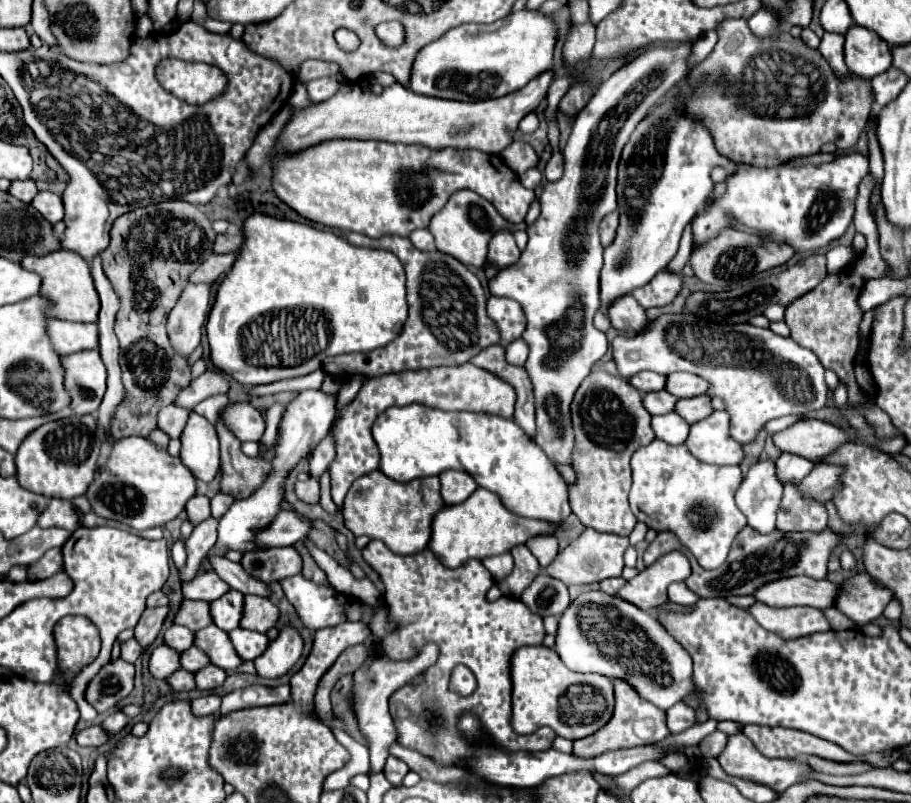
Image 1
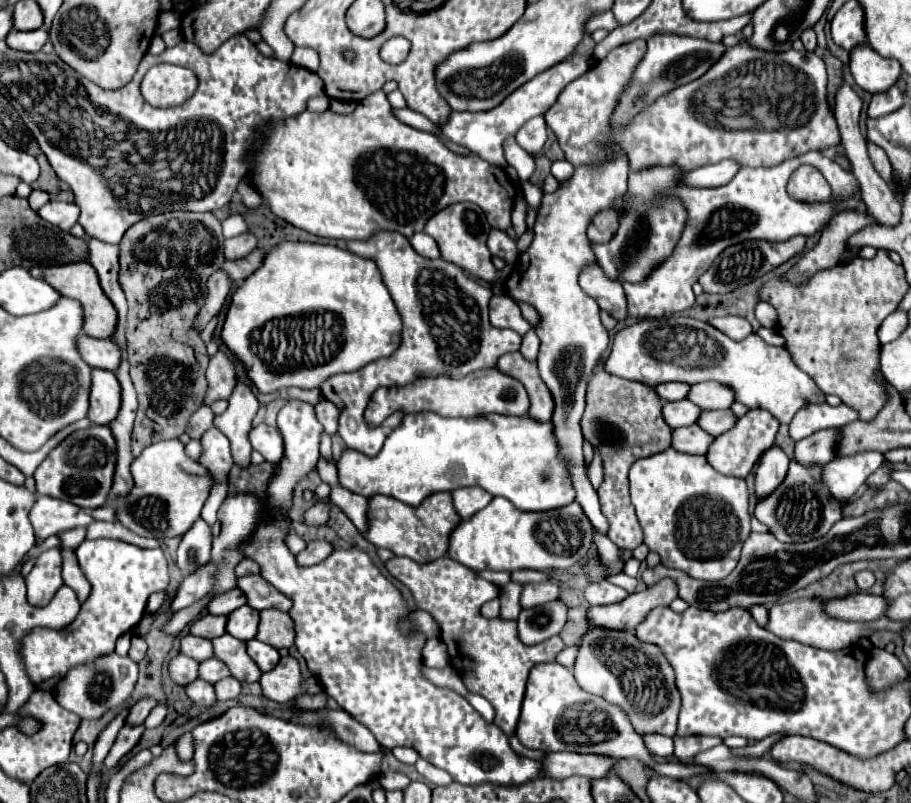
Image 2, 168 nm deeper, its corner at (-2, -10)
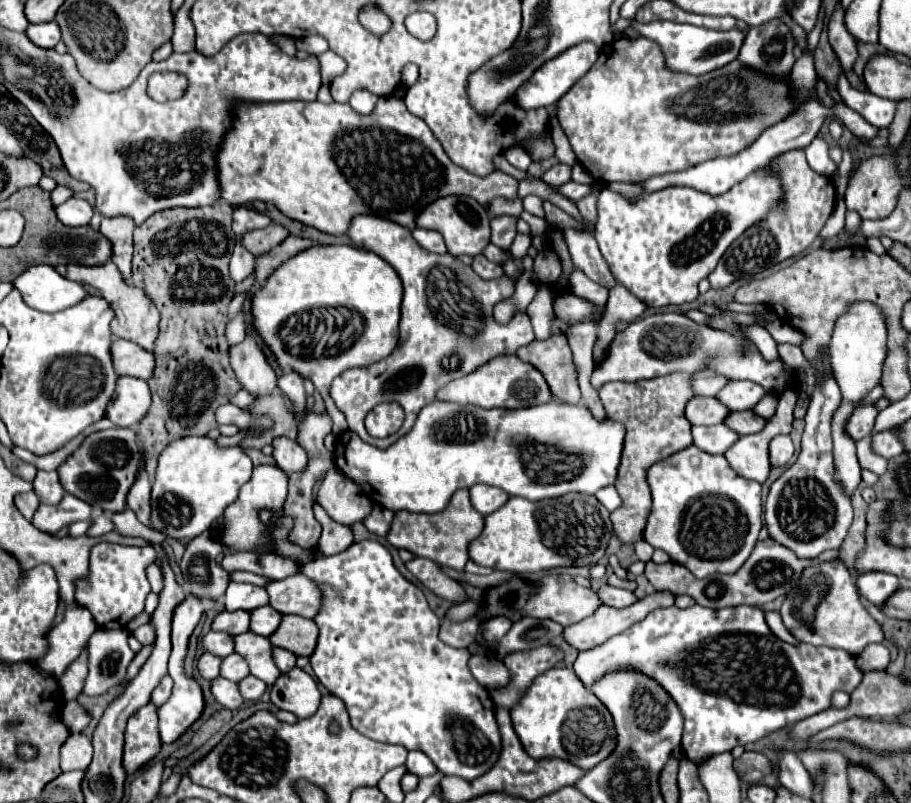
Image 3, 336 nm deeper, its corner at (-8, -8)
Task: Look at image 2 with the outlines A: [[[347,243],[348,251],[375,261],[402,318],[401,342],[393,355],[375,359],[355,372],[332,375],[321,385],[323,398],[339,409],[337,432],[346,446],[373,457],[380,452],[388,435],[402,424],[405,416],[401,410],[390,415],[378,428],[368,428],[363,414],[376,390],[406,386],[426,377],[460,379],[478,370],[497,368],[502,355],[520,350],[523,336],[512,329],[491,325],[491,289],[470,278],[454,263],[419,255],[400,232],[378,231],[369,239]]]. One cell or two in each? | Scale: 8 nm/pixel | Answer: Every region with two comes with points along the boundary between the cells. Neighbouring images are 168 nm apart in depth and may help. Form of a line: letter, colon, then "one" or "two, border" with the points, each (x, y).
A: one

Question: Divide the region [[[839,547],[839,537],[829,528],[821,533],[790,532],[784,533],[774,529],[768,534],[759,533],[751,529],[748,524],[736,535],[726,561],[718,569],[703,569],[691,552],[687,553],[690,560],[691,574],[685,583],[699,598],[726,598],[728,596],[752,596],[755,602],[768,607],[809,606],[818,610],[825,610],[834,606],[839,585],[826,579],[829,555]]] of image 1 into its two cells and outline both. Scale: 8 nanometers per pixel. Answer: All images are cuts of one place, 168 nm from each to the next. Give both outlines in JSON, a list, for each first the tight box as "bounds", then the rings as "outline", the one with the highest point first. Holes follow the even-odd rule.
[{"bounds":[685,524,839,598],"outline":[[[748,524],[736,535],[726,561],[718,569],[703,569],[691,552],[691,574],[685,583],[699,598],[726,598],[728,596],[751,596],[757,586],[775,579],[790,576],[805,576],[825,579],[829,555],[839,547],[839,537],[829,528],[821,533],[790,532],[774,529],[768,534],[751,529]]]},{"bounds":[751,576,839,610],"outline":[[[805,576],[782,577],[757,586],[751,596],[755,602],[768,607],[809,606],[825,610],[834,606],[839,585],[828,579],[811,579]]]}]

